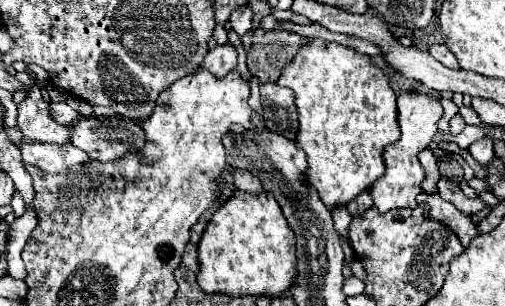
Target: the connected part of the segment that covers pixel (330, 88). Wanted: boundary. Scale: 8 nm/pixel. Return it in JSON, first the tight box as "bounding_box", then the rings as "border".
{"bounding_box":[277,38,401,210],"border":[[[315,38],[283,68],[277,84],[295,92],[299,120],[295,142],[305,150],[309,162],[303,182],[317,190],[329,210],[355,200],[383,176],[383,148],[397,142],[401,134],[397,124],[397,96],[385,72],[373,66],[369,56]]]}

